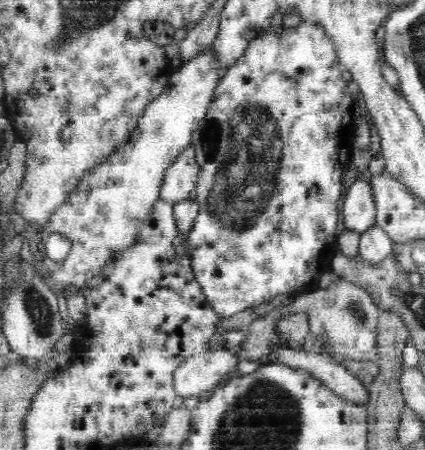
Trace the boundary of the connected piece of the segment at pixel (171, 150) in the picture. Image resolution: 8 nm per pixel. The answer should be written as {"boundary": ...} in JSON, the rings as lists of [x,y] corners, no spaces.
{"boundary":[[[215,42],[202,47],[195,57],[184,61],[180,66],[174,67],[172,73],[167,74],[166,85],[145,107],[144,113],[138,122],[138,127],[132,132],[130,139],[118,148],[108,161],[97,165],[85,175],[81,184],[71,193],[66,204],[58,208],[58,211],[48,220],[46,227],[37,235],[38,241],[43,244],[52,234],[60,234],[70,241],[70,249],[64,255],[64,259],[56,261],[45,257],[43,263],[49,268],[51,278],[48,284],[58,293],[69,284],[79,287],[98,273],[100,265],[118,249],[126,247],[134,233],[138,231],[138,225],[142,225],[142,217],[146,211],[157,201],[159,197],[160,179],[170,165],[170,161],[191,143],[193,131],[198,127],[199,121],[207,114],[208,108],[216,95],[217,85],[225,74],[226,66],[222,64],[222,58],[218,56]]]}

